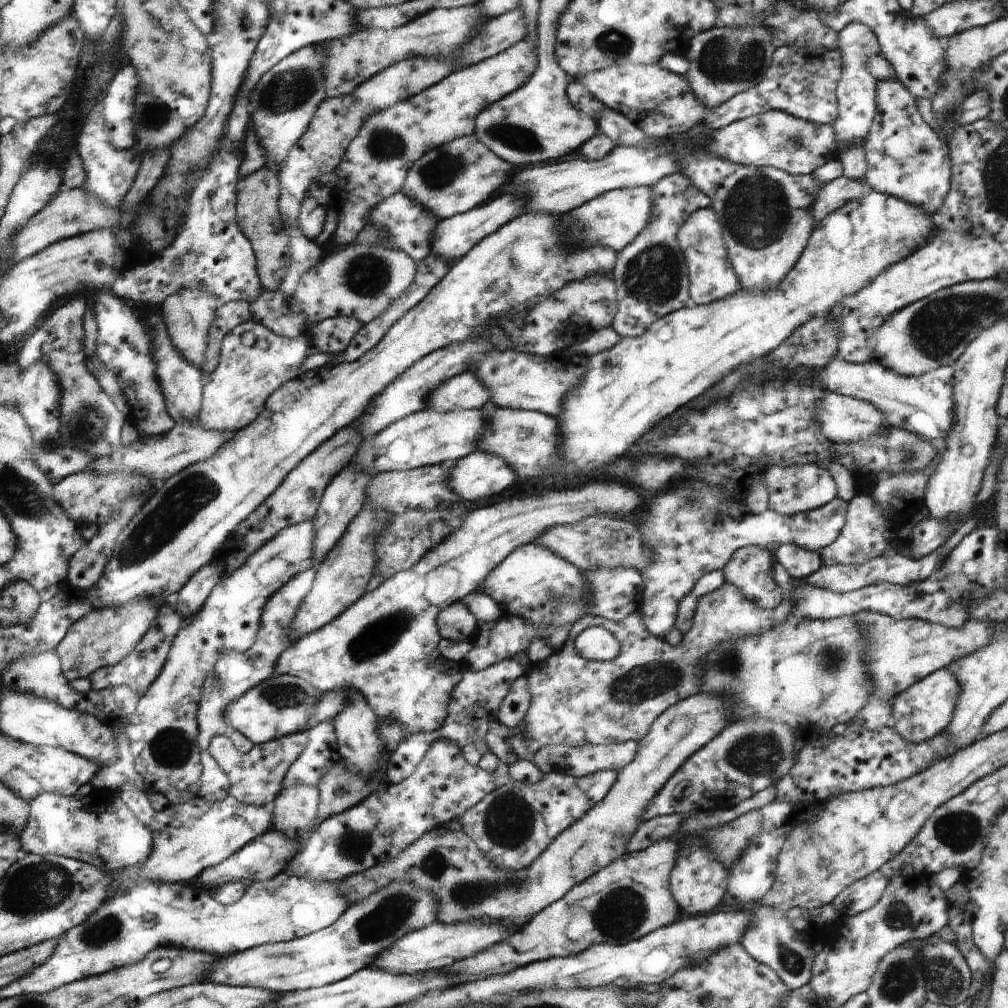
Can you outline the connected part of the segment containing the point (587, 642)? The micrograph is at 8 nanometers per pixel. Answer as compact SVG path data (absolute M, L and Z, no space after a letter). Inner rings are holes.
M590 627L576 636L576 649L586 660L609 661L619 655L621 646L606 628Z

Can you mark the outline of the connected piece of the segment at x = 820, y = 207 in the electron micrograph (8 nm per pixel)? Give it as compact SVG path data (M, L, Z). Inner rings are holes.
M842 175L832 182L826 183L819 190L811 207L815 224L847 202L857 201L863 196L869 195L872 191L874 190L870 183L867 183L864 178L851 179Z

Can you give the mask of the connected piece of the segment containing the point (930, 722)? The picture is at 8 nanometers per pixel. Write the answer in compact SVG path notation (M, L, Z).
M948 667L938 669L895 696L892 727L903 739L913 743L930 740L933 736L944 732L951 723L960 693L961 684L956 675Z

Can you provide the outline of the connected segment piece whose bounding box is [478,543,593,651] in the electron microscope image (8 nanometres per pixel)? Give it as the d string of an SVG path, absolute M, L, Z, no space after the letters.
M528 543L513 550L491 571L478 590L490 595L506 614L530 621L543 633L543 640L548 641L554 651L562 648L569 640L572 625L554 628L553 611L563 603L582 601L586 606L593 601L591 584L587 581L583 571L568 559L562 558L548 547L538 543Z

